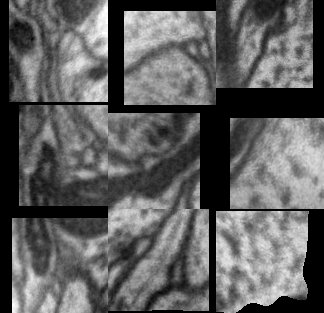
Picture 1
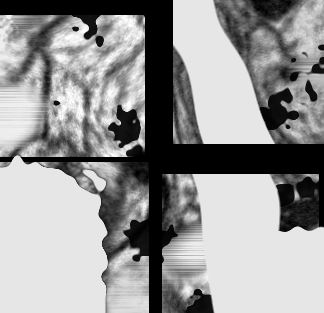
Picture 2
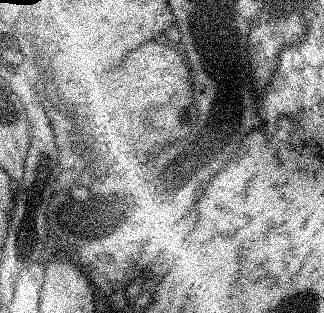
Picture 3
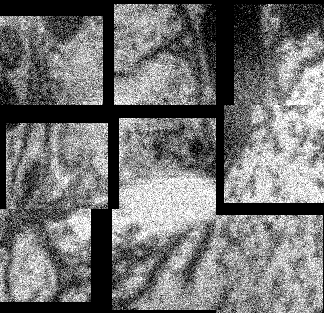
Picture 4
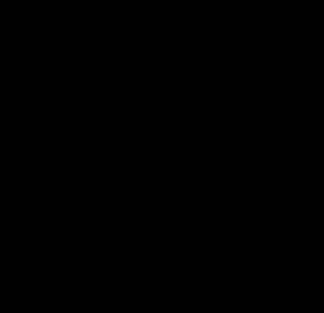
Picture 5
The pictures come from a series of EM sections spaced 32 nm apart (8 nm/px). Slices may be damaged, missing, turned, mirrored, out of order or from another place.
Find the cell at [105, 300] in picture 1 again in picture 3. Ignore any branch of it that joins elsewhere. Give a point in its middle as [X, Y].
[119, 300]

